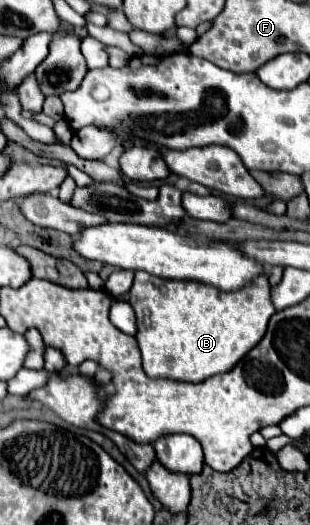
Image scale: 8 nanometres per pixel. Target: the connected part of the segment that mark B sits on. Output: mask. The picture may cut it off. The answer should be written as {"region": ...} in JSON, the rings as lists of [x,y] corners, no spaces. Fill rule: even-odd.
{"region":[[[135,271],[135,281],[127,297],[137,313],[139,327],[135,339],[141,349],[145,375],[151,379],[201,383],[217,373],[231,371],[265,335],[267,321],[275,313],[267,295],[267,279],[259,279],[251,291],[223,295],[223,291],[203,287],[201,283],[155,279],[155,275]],[[159,287],[165,287],[167,295],[161,295]],[[143,309],[149,311],[147,327],[143,327]]]}

